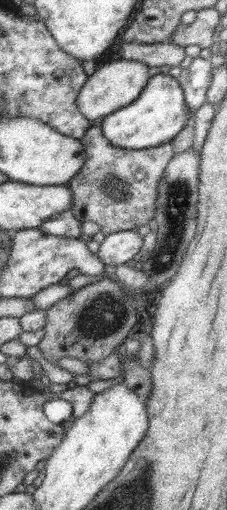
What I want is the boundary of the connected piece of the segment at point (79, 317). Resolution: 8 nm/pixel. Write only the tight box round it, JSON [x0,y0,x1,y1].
[37,277,138,363]

